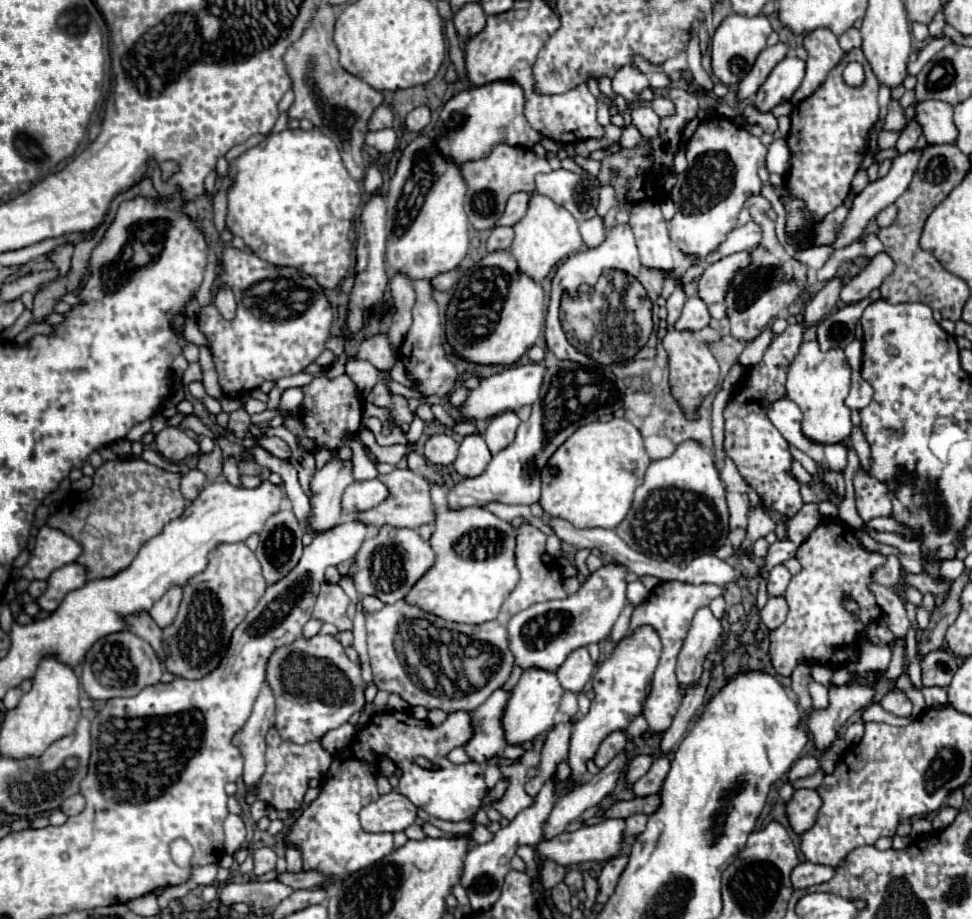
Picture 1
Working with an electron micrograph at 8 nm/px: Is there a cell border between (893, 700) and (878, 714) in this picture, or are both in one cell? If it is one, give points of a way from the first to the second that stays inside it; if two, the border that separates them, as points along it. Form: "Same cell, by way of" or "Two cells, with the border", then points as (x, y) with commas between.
Two cells, with the border (879, 704), (887, 712), (890, 712), (895, 716), (911, 717)

